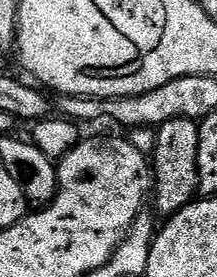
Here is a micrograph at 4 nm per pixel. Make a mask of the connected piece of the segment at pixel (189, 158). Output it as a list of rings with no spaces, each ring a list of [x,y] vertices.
[[[193,118],[169,119],[155,129],[155,147],[149,154],[149,165],[153,170],[154,212],[166,219],[179,213],[199,193],[199,168],[197,167],[197,147],[201,143],[200,122]]]

